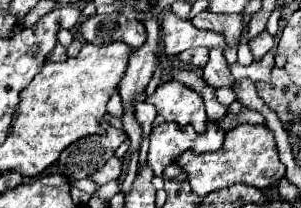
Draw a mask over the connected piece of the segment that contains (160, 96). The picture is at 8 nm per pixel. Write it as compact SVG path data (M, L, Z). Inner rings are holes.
M171 80L165 84L159 84L155 94L147 98L157 112L165 118L165 122L177 122L179 126L191 124L195 132L207 130L207 114L203 98L189 86Z

